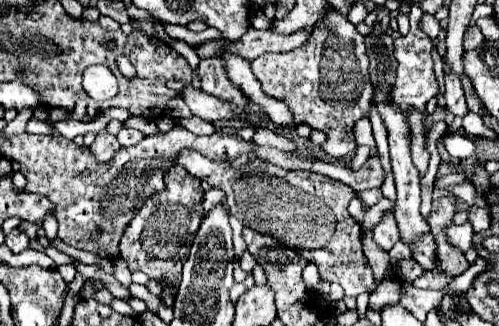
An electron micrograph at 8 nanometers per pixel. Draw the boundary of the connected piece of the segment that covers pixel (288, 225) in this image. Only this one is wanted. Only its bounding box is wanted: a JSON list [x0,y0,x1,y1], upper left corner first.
[175,148,377,298]

